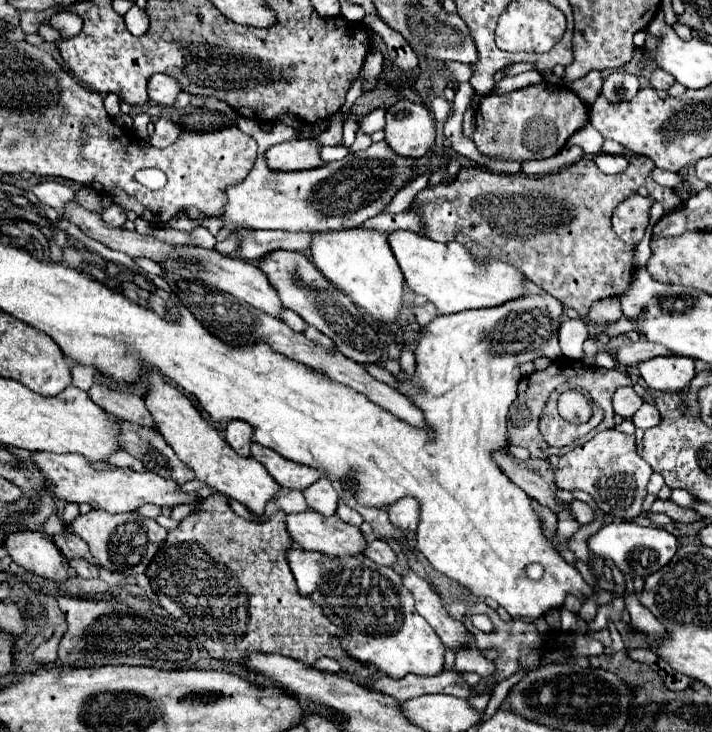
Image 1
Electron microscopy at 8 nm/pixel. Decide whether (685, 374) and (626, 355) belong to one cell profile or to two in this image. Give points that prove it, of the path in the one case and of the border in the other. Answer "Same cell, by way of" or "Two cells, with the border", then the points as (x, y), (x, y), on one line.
Two cells, with the border (635, 369), (639, 364), (641, 364), (641, 362), (652, 360), (657, 356), (671, 355)

